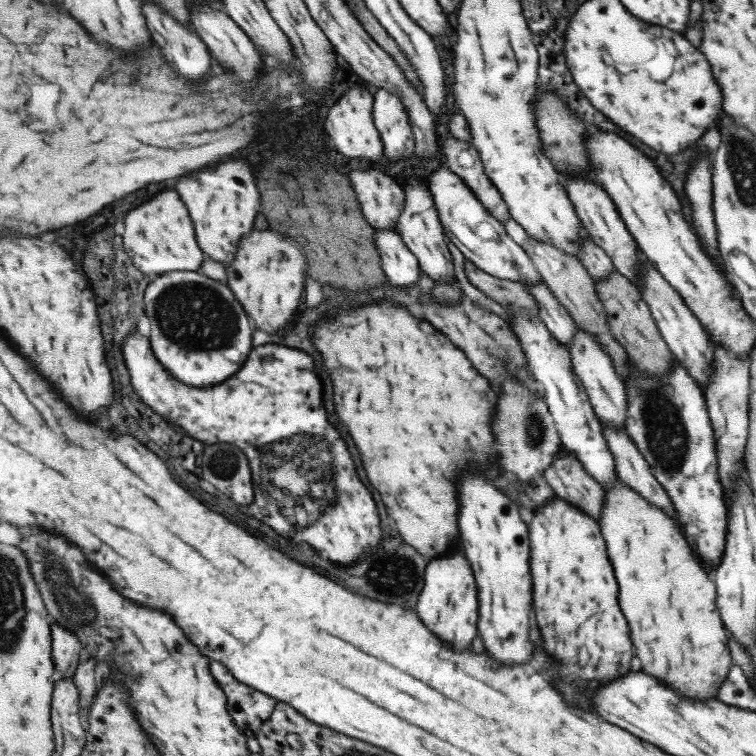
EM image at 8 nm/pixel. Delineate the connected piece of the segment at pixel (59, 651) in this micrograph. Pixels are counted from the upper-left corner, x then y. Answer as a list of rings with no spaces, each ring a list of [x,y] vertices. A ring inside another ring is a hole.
[[[61,625],[53,626],[53,657],[57,667],[57,679],[74,677],[82,654],[83,641],[81,637]]]

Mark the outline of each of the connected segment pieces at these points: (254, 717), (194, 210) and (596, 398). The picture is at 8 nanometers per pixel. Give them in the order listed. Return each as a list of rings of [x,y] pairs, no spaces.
[[[213,660],[210,668],[212,676],[228,696],[228,707],[232,711],[234,722],[237,722],[240,730],[247,736],[256,736],[275,712],[279,701],[269,694],[238,682],[221,662]]]
[[[245,160],[225,162],[215,168],[192,171],[175,184],[196,223],[196,238],[206,256],[225,265],[232,264],[240,243],[253,232],[255,218],[262,211],[262,193],[251,164]]]
[[[577,326],[577,336],[573,337],[573,344],[568,347],[572,356],[573,370],[583,381],[585,390],[601,424],[605,423],[609,427],[626,431],[627,404],[625,400],[625,386],[623,380],[619,379],[619,375],[613,369],[609,351],[603,349],[603,343],[597,339],[597,335],[593,335],[589,329],[579,326]]]

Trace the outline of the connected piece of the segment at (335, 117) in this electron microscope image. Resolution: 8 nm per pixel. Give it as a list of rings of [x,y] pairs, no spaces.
[[[354,86],[345,92],[328,110],[325,126],[337,152],[348,158],[367,158],[373,165],[384,163],[384,139],[374,121],[375,94],[367,88]]]

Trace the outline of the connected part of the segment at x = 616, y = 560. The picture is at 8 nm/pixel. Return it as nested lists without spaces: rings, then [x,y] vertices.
[[[617,479],[617,483],[613,487],[605,488],[607,492],[607,499],[605,499],[605,507],[601,511],[600,526],[604,533],[604,539],[608,543],[608,553],[611,559],[613,576],[617,583],[617,603],[625,621],[627,621],[627,627],[631,632],[631,642],[635,646],[635,656],[637,656],[636,662],[641,662],[641,670],[649,670],[649,674],[653,674],[655,678],[663,680],[672,687],[682,698],[691,698],[692,700],[706,700],[707,698],[714,698],[716,696],[717,688],[724,682],[724,678],[732,666],[732,660],[727,650],[727,634],[726,630],[721,622],[721,617],[715,607],[715,585],[707,572],[699,567],[697,561],[695,561],[695,553],[687,544],[682,529],[677,527],[673,523],[673,519],[669,517],[663,509],[659,509],[647,499],[641,497],[641,495],[623,483],[621,479]]]

